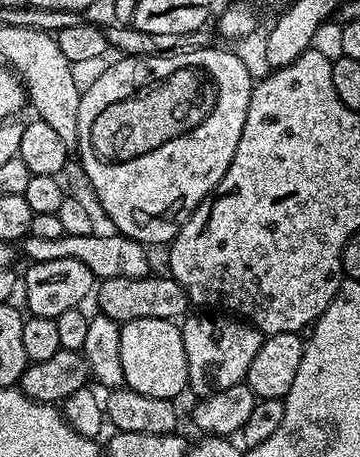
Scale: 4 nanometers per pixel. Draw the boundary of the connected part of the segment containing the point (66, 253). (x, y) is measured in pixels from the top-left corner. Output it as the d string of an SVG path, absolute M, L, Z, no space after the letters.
M93 231L86 235L63 235L60 239L36 239L28 236L20 242L20 253L27 258L27 262L47 261L48 259L76 259L94 273L95 278L123 277L136 279L137 277L151 276L150 257L147 246L141 241L133 241L131 237L123 237L117 231L99 233Z

